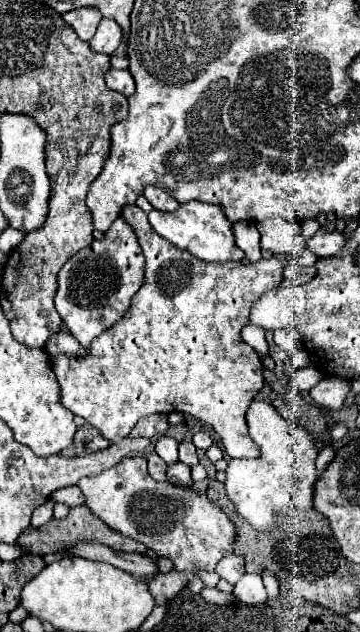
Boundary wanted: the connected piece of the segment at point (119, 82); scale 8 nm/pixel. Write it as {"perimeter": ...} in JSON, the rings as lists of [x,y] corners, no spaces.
{"perimeter":[[[111,67],[111,69],[105,73],[105,83],[107,83],[109,89],[119,91],[119,93],[123,93],[125,97],[129,97],[129,95],[135,93],[135,81],[133,81],[131,73],[125,71],[125,69],[121,71],[121,69],[113,69],[113,67]]]}

